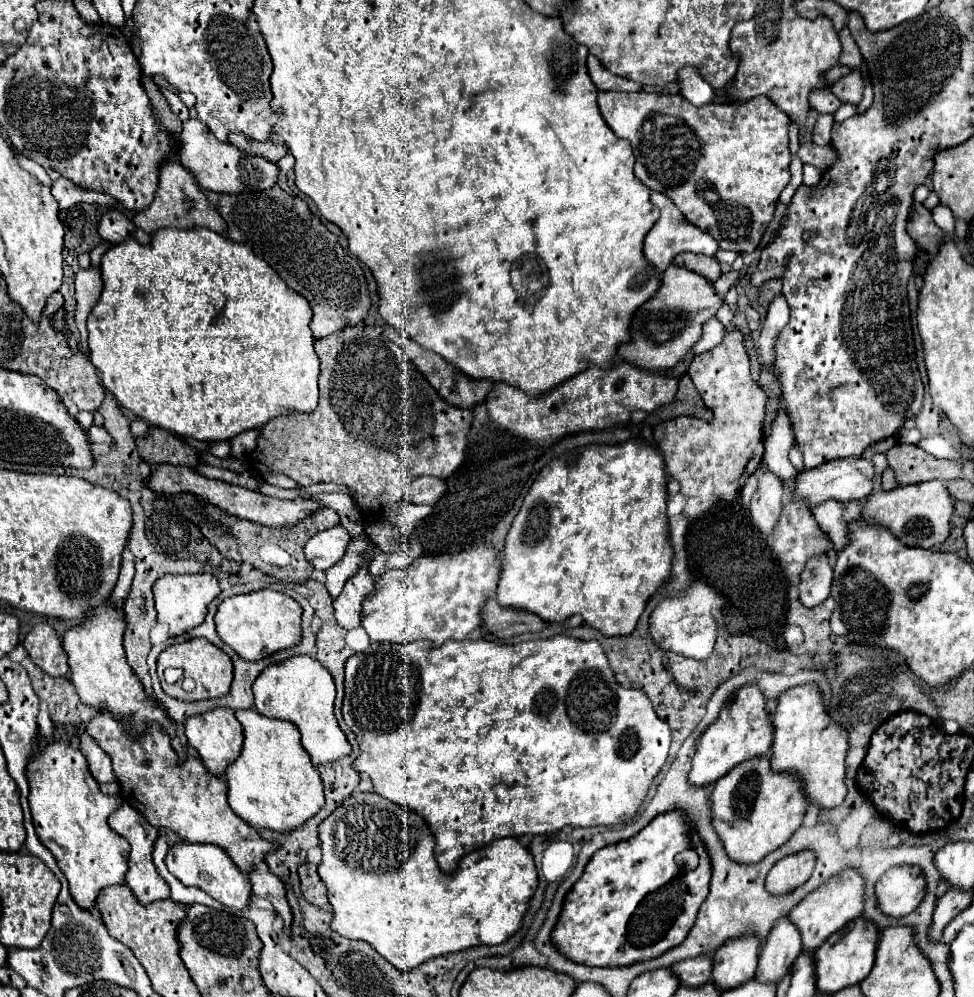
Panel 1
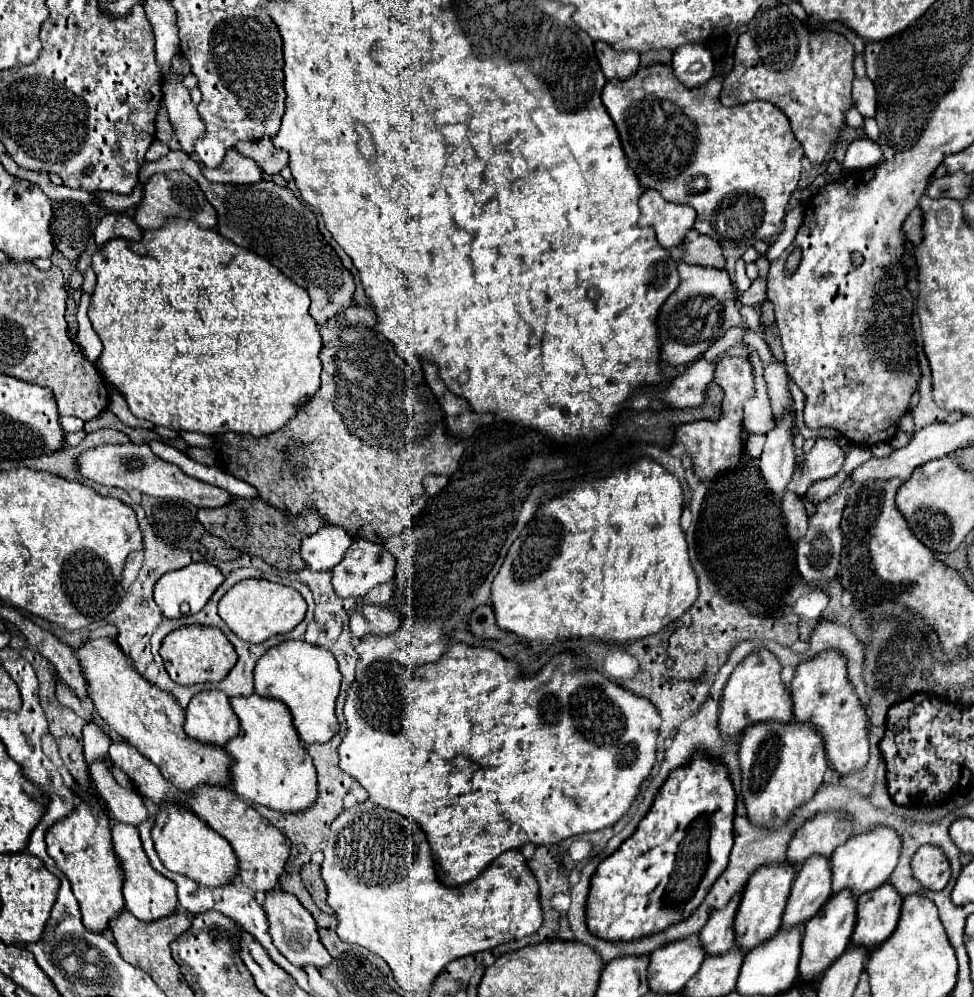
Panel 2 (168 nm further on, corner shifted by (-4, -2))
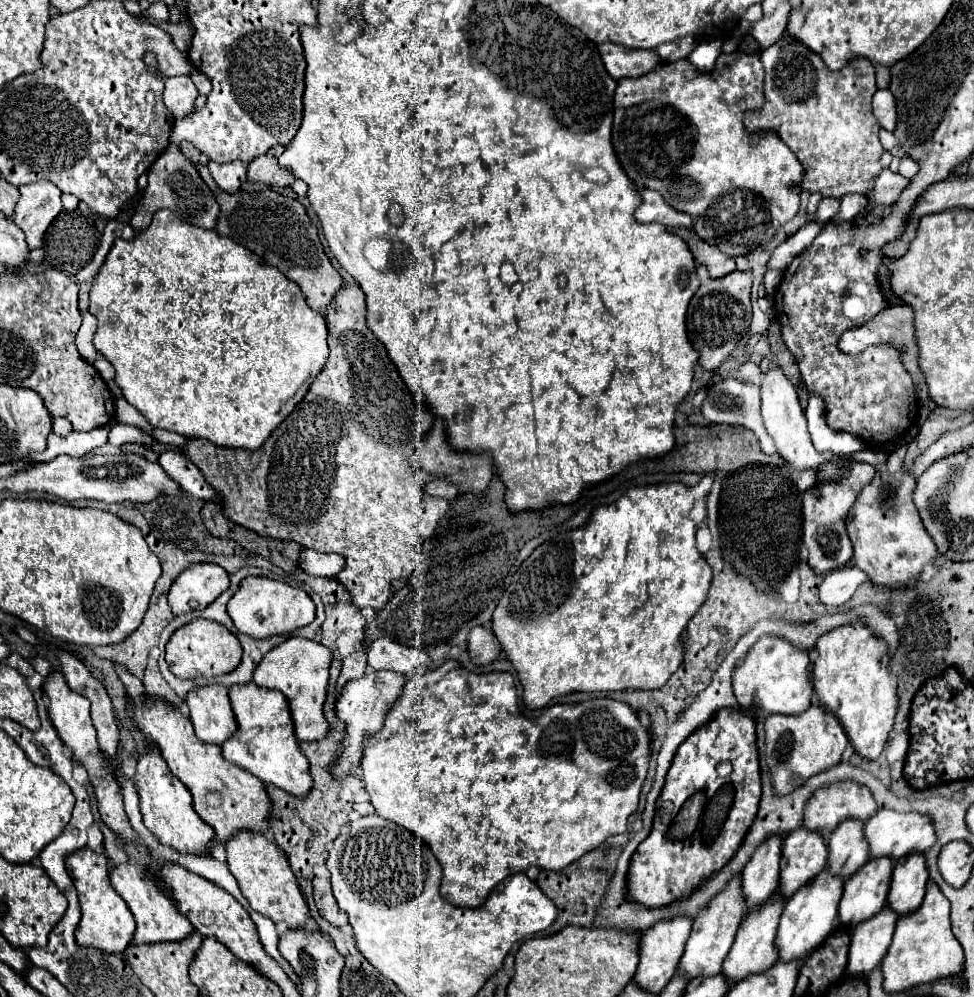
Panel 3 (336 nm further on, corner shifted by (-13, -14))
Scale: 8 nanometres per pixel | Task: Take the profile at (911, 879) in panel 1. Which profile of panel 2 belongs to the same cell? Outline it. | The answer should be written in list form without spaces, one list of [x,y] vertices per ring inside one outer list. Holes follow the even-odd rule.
[[[921,846],[911,858],[911,870],[913,878],[921,882],[921,888],[935,892],[945,888],[951,874],[947,858],[935,846]]]

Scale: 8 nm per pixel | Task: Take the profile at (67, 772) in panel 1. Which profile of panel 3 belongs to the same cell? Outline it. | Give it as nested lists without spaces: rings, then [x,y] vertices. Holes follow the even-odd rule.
[[[84,848],[84,850],[70,854],[70,858],[66,858],[66,868],[78,890],[80,908],[82,908],[82,918],[80,918],[78,930],[76,930],[76,942],[84,948],[100,948],[106,954],[124,952],[132,942],[136,922],[134,922],[134,916],[130,914],[130,908],[126,906],[126,902],[110,886],[108,858],[98,856],[90,848]]]

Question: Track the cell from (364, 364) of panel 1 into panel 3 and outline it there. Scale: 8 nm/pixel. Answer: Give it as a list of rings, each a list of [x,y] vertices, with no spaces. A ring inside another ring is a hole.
[[[344,282],[334,294],[326,310],[326,322],[330,356],[322,372],[312,382],[306,398],[296,406],[298,410],[294,408],[258,450],[222,448],[208,440],[188,438],[182,454],[200,468],[206,482],[218,492],[218,504],[230,522],[262,536],[294,540],[316,552],[340,554],[346,564],[336,580],[348,590],[358,610],[374,608],[378,612],[392,596],[392,580],[414,570],[416,564],[408,560],[410,550],[418,550],[434,536],[440,518],[450,510],[450,502],[424,496],[422,484],[432,480],[432,474],[412,472],[408,464],[408,456],[418,450],[422,436],[432,428],[434,416],[406,388],[382,342],[366,326],[364,296],[356,282]],[[394,414],[404,418],[394,422]]]

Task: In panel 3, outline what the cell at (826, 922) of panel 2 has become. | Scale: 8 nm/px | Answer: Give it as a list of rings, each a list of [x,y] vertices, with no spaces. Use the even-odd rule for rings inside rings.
[[[878,858],[878,862],[866,862],[858,874],[852,874],[844,884],[844,896],[840,900],[838,924],[858,926],[860,922],[882,910],[886,902],[886,890],[890,890],[890,874],[894,862]]]

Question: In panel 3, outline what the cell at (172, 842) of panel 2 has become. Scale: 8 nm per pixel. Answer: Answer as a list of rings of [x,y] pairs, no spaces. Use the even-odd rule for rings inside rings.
[[[146,744],[144,754],[136,758],[136,772],[132,776],[132,782],[138,790],[144,824],[160,838],[162,844],[170,844],[180,852],[208,854],[208,842],[212,840],[214,830],[194,812],[192,794],[188,794],[188,788],[168,770],[158,746]]]

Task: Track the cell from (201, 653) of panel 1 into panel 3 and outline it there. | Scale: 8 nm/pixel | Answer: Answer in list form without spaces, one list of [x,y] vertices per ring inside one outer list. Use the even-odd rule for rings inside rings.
[[[196,618],[184,626],[180,626],[166,644],[166,662],[172,674],[180,678],[194,676],[222,676],[232,672],[242,658],[242,648],[238,638],[222,624],[206,618]]]

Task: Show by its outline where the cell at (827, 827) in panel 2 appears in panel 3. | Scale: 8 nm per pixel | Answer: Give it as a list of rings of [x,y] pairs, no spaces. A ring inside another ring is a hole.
[[[844,780],[844,782],[836,782],[836,784],[814,790],[814,794],[806,800],[806,806],[804,806],[804,826],[808,830],[818,830],[822,834],[830,834],[844,818],[868,820],[876,812],[878,812],[878,804],[876,804],[874,796],[870,794],[870,788],[866,788],[854,780]]]

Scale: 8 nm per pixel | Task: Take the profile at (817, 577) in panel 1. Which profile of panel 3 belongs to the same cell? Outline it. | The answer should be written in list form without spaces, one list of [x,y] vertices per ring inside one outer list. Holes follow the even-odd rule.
[[[852,462],[846,474],[836,482],[818,482],[804,492],[804,544],[808,550],[808,564],[816,574],[842,568],[852,558],[850,538],[846,534],[846,514],[856,502],[858,492],[872,480],[874,466],[868,462]]]

